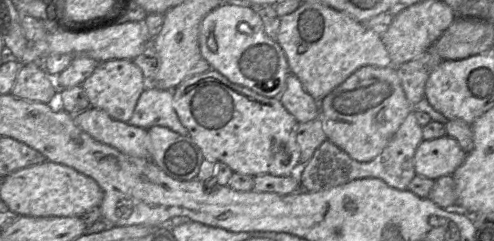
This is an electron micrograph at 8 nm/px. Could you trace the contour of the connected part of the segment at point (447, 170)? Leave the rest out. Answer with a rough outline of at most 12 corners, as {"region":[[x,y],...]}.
{"region":[[447,135],[423,139],[414,154],[416,175],[452,175],[466,154]]}

